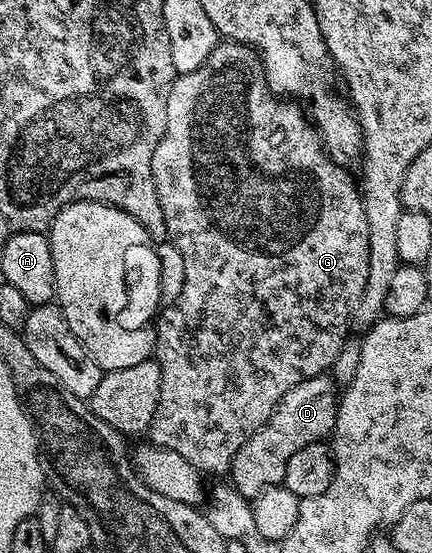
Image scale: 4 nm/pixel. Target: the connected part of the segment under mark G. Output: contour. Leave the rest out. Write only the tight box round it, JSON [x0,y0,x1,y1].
[147,40,367,475]

